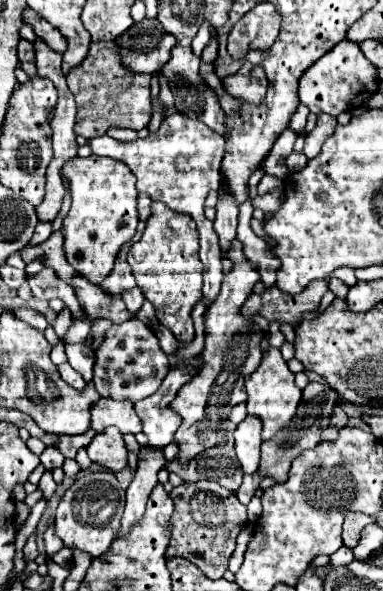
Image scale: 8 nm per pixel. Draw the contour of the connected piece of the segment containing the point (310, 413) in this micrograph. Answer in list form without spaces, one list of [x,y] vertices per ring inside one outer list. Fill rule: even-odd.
[[[310,382],[306,386],[304,394],[306,396],[302,396],[298,414],[294,416],[292,424],[286,430],[280,430],[278,434],[274,434],[270,440],[262,442],[262,460],[260,460],[260,468],[258,468],[258,474],[262,478],[274,478],[278,484],[284,484],[288,480],[288,470],[292,466],[292,460],[296,456],[300,456],[306,448],[316,448],[316,444],[320,442],[320,434],[328,426],[328,418],[336,404],[338,394],[330,386],[322,386],[316,382]]]

